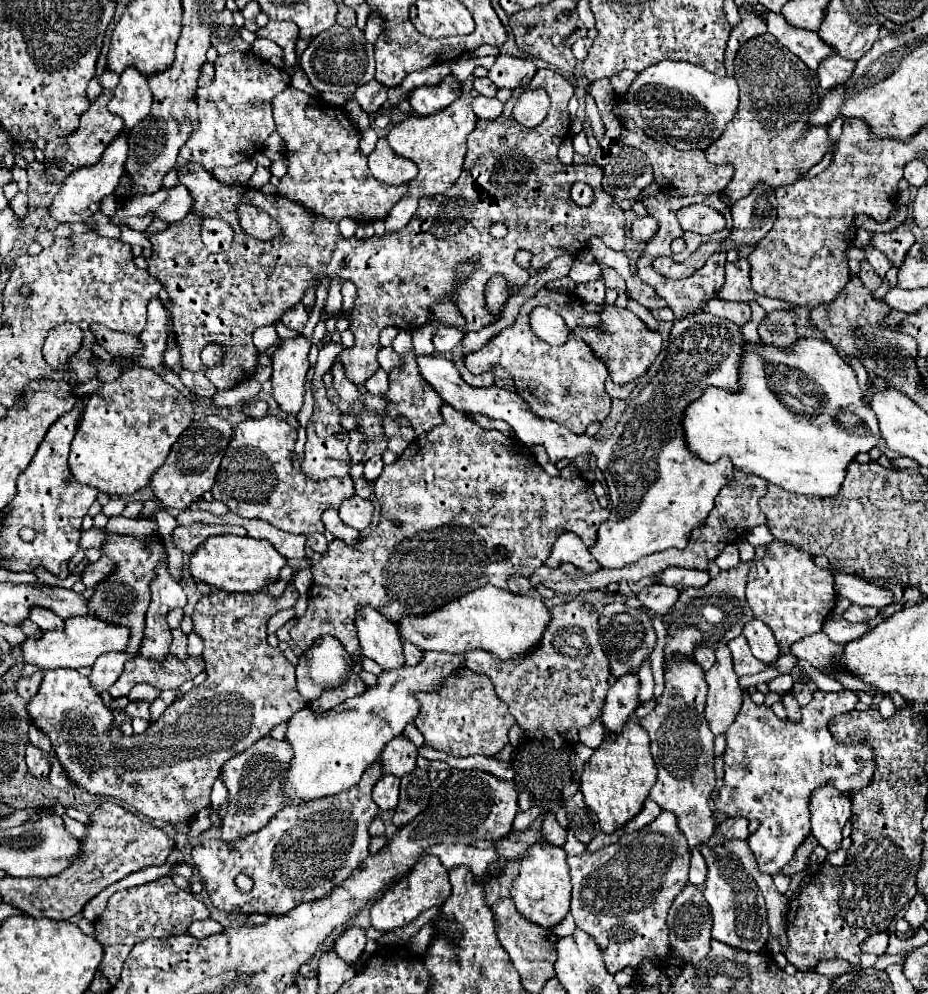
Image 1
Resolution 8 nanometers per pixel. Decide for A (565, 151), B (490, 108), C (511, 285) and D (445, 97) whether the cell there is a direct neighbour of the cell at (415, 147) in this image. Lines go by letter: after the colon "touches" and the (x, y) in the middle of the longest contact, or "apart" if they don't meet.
A: apart
B: touches (474, 112)
C: touches (443, 191)
D: touches (436, 112)

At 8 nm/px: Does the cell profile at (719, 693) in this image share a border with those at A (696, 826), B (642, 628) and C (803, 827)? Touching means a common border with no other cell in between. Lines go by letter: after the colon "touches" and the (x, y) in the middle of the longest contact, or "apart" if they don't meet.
A: touches (705, 705)
B: apart
C: touches (736, 715)

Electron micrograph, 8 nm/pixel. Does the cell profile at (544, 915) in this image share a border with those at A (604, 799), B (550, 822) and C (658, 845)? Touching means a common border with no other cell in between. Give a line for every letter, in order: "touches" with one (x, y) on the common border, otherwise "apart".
A: apart
B: touches (554, 845)
C: touches (570, 882)

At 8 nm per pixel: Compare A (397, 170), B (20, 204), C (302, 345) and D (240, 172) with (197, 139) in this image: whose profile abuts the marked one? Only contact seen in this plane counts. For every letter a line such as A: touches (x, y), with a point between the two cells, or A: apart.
A: apart
B: apart
C: apart
D: touches (232, 165)

